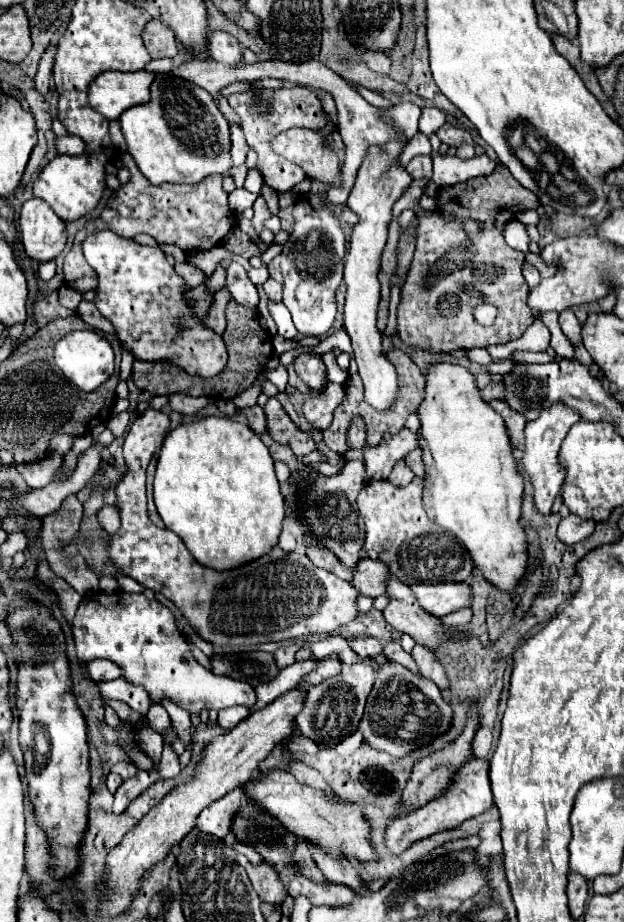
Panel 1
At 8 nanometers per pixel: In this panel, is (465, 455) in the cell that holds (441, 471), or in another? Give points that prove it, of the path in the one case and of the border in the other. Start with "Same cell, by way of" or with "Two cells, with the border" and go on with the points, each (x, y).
Same cell, by way of (453, 463)

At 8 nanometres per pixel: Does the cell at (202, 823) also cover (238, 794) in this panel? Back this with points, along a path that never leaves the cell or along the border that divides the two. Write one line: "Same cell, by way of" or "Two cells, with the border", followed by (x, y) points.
Same cell, by way of (207, 823)

